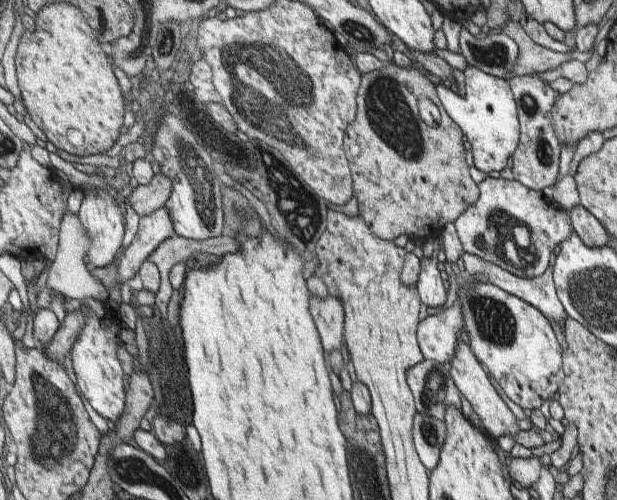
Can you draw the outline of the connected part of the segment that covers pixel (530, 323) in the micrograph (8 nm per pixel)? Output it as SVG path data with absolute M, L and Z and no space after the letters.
M485 281L461 282L457 292L463 319L463 331L474 357L488 370L492 380L500 386L504 396L518 404L526 412L540 406L544 400L555 396L558 382L564 378L562 371L563 349L556 341L549 320L532 305L502 291L497 285Z

